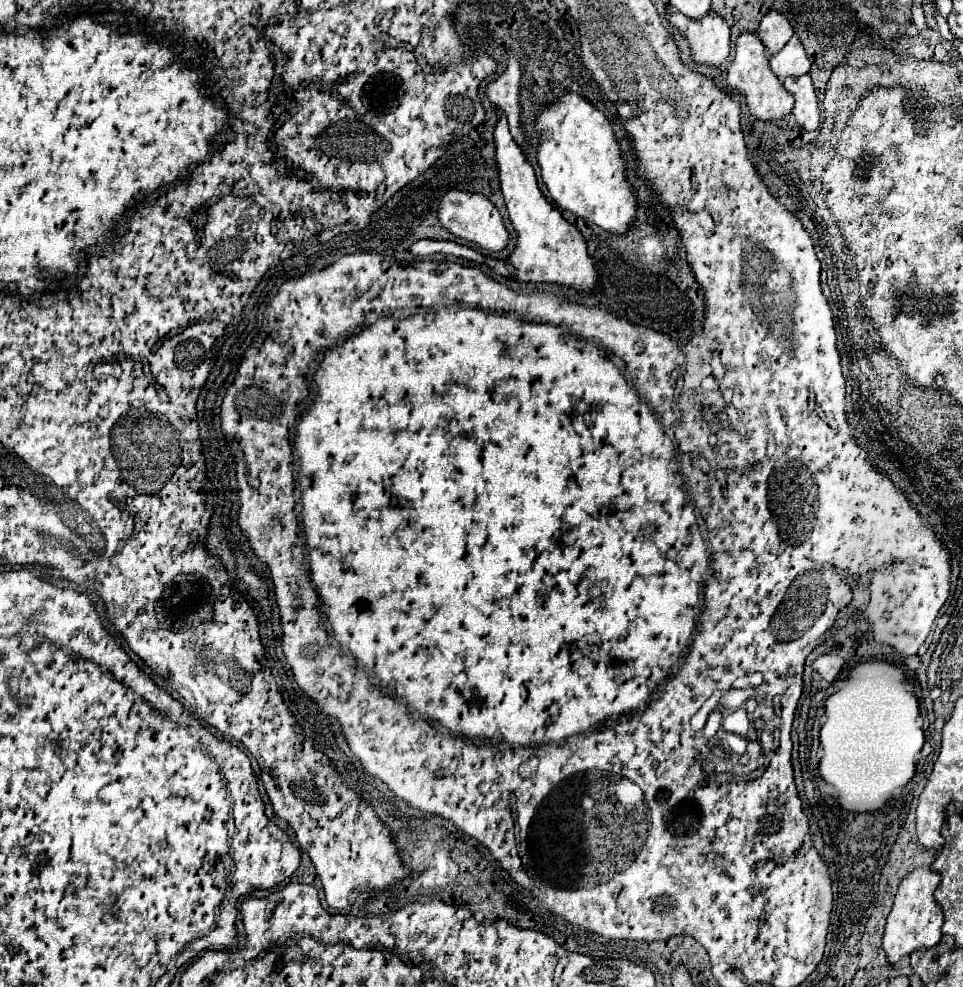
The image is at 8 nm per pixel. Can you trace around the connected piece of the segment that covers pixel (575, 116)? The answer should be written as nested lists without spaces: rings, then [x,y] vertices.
[[[562,92],[558,102],[538,112],[536,128],[542,136],[538,164],[550,198],[562,210],[590,220],[606,232],[624,236],[636,220],[638,202],[634,188],[626,180],[626,164],[610,120],[578,94]]]

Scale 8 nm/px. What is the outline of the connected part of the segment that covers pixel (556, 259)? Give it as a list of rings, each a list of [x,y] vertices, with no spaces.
[[[500,118],[494,130],[496,138],[496,162],[500,170],[500,186],[510,212],[510,220],[518,230],[518,244],[510,256],[510,268],[506,262],[482,256],[474,248],[456,244],[456,242],[438,242],[438,240],[418,240],[410,248],[414,256],[432,256],[432,254],[452,254],[464,260],[472,260],[476,264],[486,264],[490,270],[504,278],[514,278],[520,284],[560,284],[566,288],[574,288],[578,294],[594,294],[598,290],[598,270],[594,266],[594,258],[588,254],[588,248],[582,246],[582,232],[566,222],[562,214],[544,198],[538,188],[534,168],[524,158],[520,146],[510,136],[506,118]]]

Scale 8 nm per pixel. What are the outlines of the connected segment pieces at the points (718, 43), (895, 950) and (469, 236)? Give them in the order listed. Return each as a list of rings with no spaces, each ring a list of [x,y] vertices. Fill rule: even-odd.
[[[710,10],[706,18],[694,22],[684,14],[670,14],[670,24],[686,36],[694,62],[720,66],[730,54],[730,28],[724,18]]]
[[[922,866],[912,870],[898,886],[894,906],[886,920],[884,930],[884,952],[888,956],[888,962],[894,964],[902,956],[912,954],[914,950],[932,948],[942,938],[942,910],[938,910],[938,902],[934,902],[934,890],[938,888],[942,876],[936,874],[930,866]]]
[[[450,190],[448,194],[444,194],[442,202],[440,202],[440,224],[450,230],[454,236],[466,240],[466,242],[474,242],[480,248],[486,248],[488,252],[500,252],[508,246],[510,242],[510,234],[504,226],[504,220],[498,212],[498,208],[482,194],[472,194],[466,190]]]

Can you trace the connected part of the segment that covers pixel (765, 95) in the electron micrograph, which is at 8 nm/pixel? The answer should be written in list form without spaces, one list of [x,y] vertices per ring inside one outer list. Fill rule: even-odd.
[[[742,32],[736,40],[736,54],[734,60],[728,68],[728,86],[744,92],[750,114],[760,118],[760,120],[780,120],[782,116],[792,112],[794,106],[794,96],[784,88],[780,78],[770,70],[766,48],[762,40],[754,32]]]

